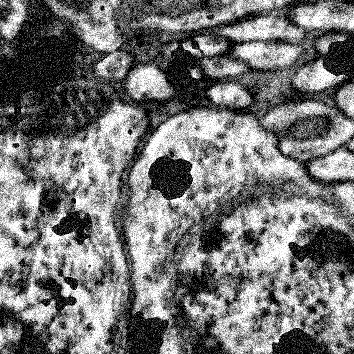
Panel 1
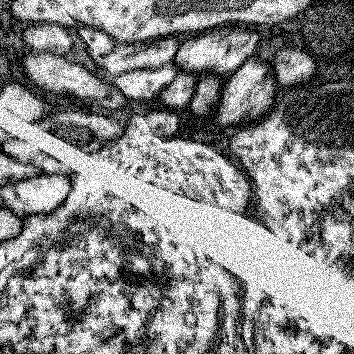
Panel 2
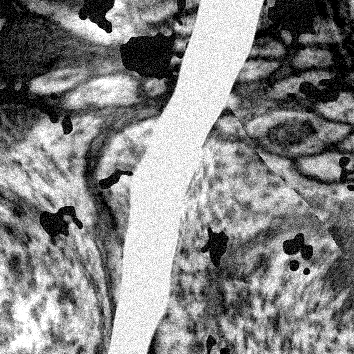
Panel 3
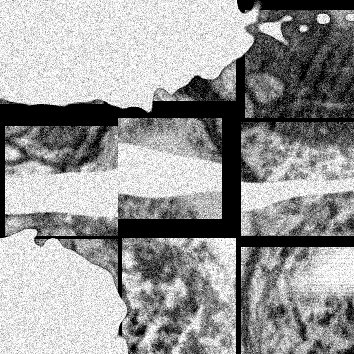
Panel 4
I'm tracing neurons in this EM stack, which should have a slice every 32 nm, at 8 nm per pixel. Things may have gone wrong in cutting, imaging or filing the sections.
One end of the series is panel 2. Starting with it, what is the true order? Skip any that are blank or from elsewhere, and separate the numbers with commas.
2, 3, 1, 4

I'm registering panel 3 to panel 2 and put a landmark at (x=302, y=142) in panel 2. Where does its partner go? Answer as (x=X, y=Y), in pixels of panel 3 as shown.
(x=19, y=144)

